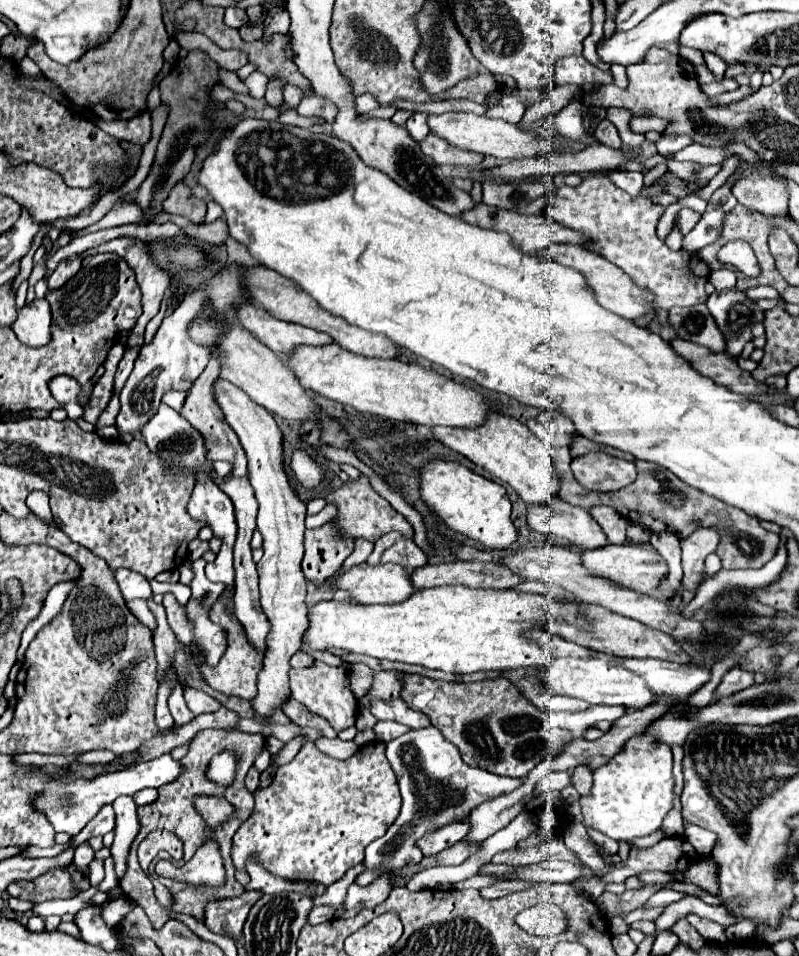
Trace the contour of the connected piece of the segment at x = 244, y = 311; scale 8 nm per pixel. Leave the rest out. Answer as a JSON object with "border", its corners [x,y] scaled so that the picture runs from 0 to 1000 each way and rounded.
{"border":[[[305,318],[298,324],[298,337],[348,372],[360,372],[368,368],[370,362],[378,360],[383,362],[418,360],[418,356],[411,349],[368,337],[345,335],[333,324],[320,322],[318,318]]]}

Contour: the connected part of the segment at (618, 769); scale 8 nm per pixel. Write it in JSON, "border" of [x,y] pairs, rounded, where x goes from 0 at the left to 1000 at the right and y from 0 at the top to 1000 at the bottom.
{"border":[[[796,774],[783,776],[781,782],[753,803],[743,805],[743,822],[736,833],[726,835],[731,864],[743,866],[768,879],[793,879],[801,874],[811,874],[821,870],[831,858],[831,854],[841,845],[844,835],[844,814],[841,814],[841,787],[836,778],[826,778],[824,774],[809,774],[806,780],[801,780]]]}

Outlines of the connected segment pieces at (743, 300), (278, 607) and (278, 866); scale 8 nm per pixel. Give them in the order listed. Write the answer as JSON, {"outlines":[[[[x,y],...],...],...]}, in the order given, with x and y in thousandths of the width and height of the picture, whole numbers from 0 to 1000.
{"outlines":[[[[924,301],[894,303],[884,320],[896,333],[899,343],[909,351],[909,368],[919,372],[924,372],[931,360],[939,358],[941,339],[956,335],[956,324]]],[[[270,397],[268,402],[270,421],[280,429],[283,441],[298,454],[308,477],[310,477],[310,498],[318,510],[320,523],[325,527],[323,536],[323,554],[330,561],[330,582],[323,588],[325,600],[325,634],[333,646],[338,649],[338,667],[335,678],[330,682],[328,701],[323,703],[323,726],[315,732],[318,745],[338,753],[343,743],[353,743],[358,732],[363,730],[363,688],[375,680],[378,665],[385,653],[385,634],[380,632],[383,623],[383,605],[378,600],[378,582],[380,582],[380,542],[383,542],[383,525],[378,525],[365,510],[360,496],[355,492],[355,471],[353,471],[353,450],[345,446],[343,437],[333,427],[318,423],[300,406],[288,402],[285,397]]],[[[383,776],[363,799],[345,803],[345,812],[335,824],[318,828],[318,854],[313,854],[293,872],[293,906],[305,910],[313,893],[320,891],[323,902],[328,902],[343,916],[398,923],[406,927],[423,923],[436,908],[456,900],[456,887],[466,879],[481,874],[488,862],[498,856],[501,826],[481,787],[481,776],[463,776],[441,793],[418,795],[403,789],[390,776]]]]}

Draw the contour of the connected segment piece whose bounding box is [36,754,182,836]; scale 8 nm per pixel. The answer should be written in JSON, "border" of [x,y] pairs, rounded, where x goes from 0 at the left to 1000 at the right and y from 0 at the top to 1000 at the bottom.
{"border":[[[203,789],[200,793],[175,797],[165,803],[158,803],[143,810],[130,810],[120,816],[95,816],[90,820],[63,818],[58,828],[45,835],[45,843],[60,854],[70,870],[83,870],[88,874],[95,874],[123,851],[123,847],[130,841],[140,841],[148,833],[165,833],[178,824],[200,824],[203,820],[213,820],[223,816],[225,810],[228,810],[228,799],[218,795],[213,789]]]}

